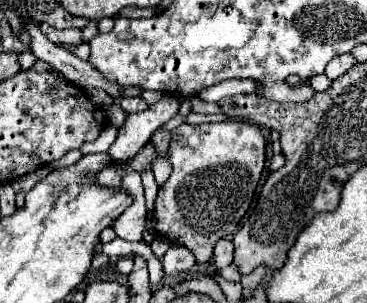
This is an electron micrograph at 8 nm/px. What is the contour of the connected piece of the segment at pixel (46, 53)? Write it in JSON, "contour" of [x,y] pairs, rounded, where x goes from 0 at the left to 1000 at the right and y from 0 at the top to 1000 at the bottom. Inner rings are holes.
{"contour":[[[71,69],[65,96],[82,116],[82,168],[98,195],[114,195],[136,215],[147,215],[153,234],[169,234],[169,248],[202,274],[202,281],[251,281],[251,287],[278,287],[316,340],[338,320],[338,300],[316,287],[316,274],[294,274],[272,234],[262,234],[240,201],[213,195],[191,168],[180,168],[163,149],[147,149],[125,129],[125,116],[109,102],[109,83],[93,69]]]}

